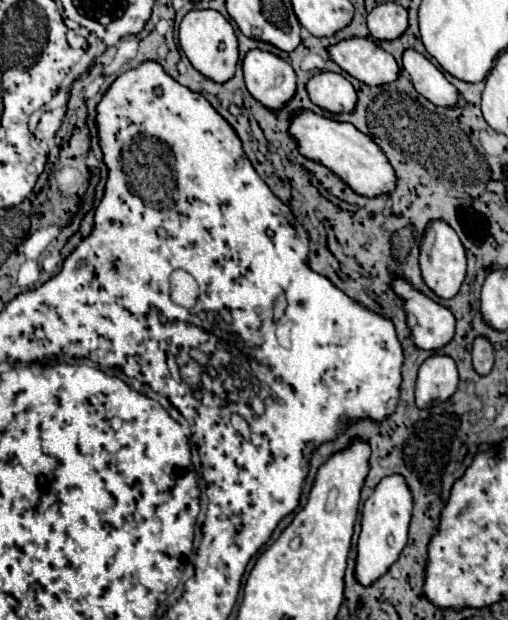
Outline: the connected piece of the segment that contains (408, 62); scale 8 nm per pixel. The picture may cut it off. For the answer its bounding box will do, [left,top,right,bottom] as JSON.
[402,48,460,106]

